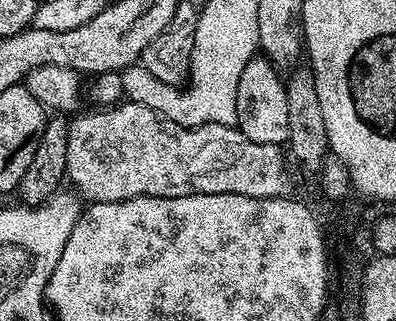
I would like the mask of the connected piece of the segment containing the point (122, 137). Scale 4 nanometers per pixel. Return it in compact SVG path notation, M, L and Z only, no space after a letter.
M129 99L97 111L75 116L68 131L66 177L87 202L197 193L235 193L256 199L293 194L294 181L286 166L287 154L282 154L283 146L252 143L234 125L208 123L189 129Z

